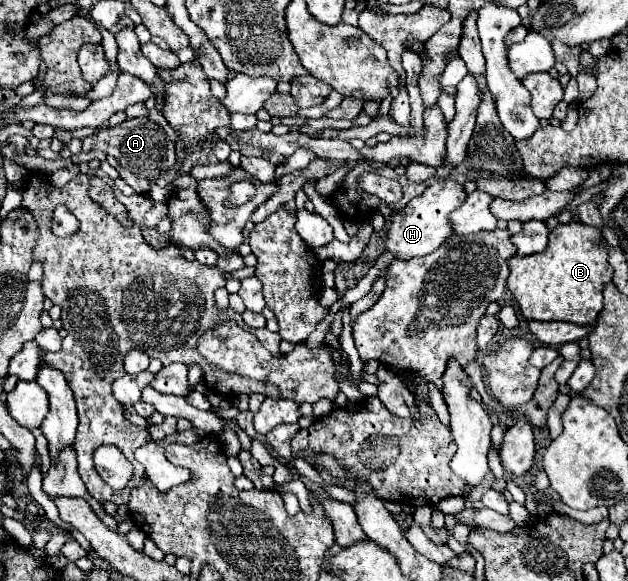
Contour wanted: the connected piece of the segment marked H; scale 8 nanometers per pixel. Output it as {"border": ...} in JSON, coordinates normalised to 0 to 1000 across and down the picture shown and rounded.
{"border":[[[696,310],[689,313],[670,337],[658,341],[642,361],[626,365],[616,386],[616,410],[613,410],[613,434],[632,441],[632,448],[651,448],[661,441],[680,441],[696,430],[721,399],[715,399],[712,372],[725,358],[734,355],[740,344],[740,327],[731,313],[721,310]]]}

